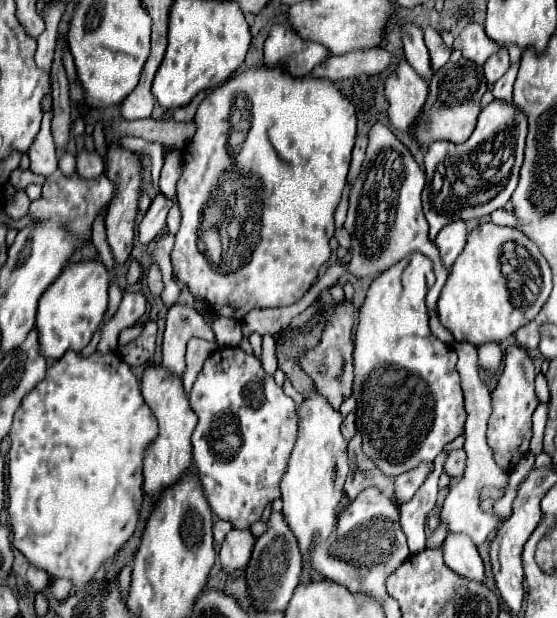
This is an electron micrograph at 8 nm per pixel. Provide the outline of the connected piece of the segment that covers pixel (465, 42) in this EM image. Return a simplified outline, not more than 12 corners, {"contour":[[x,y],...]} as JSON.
{"contour":[[469,23],[455,39],[465,59],[483,65],[499,43],[481,23]]}

